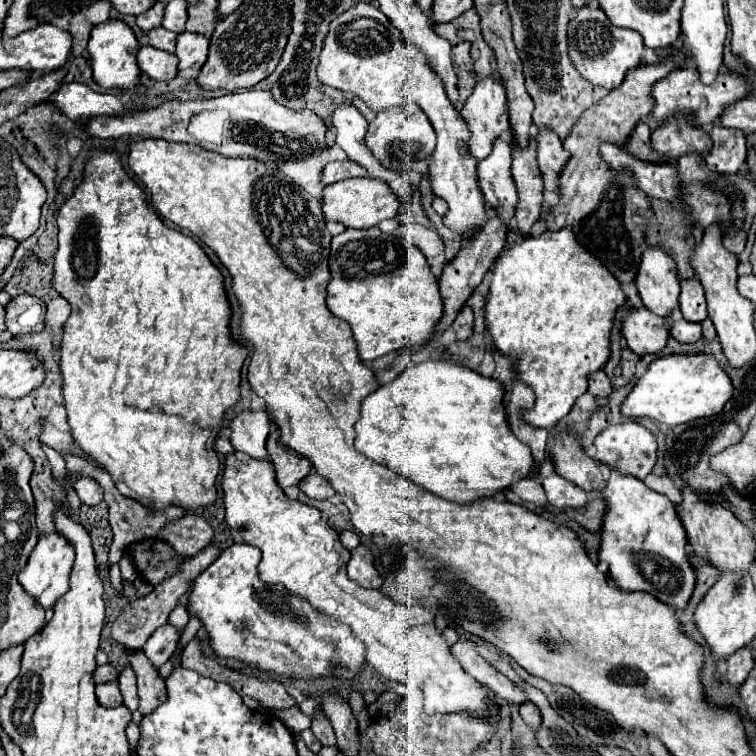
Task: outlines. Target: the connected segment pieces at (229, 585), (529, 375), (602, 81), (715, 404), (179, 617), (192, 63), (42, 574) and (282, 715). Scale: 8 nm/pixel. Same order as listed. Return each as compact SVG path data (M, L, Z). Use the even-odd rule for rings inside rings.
M250 544L228 546L210 568L196 578L188 610L194 612L210 632L212 648L218 656L238 658L278 676L320 678L338 668L346 668L348 680L360 674L364 656L362 642L348 626L318 614L306 600L300 600L282 584L266 584L258 574L260 550Z
M562 228L558 232L550 232L546 230L544 234L540 234L538 238L534 236L528 236L526 240L522 240L520 244L512 246L512 248L506 248L498 260L494 262L494 274L492 274L492 284L490 284L490 296L486 300L486 322L488 322L488 328L486 328L486 334L490 336L490 340L494 342L494 346L504 352L504 354L510 354L512 358L516 358L516 372L518 372L518 378L522 382L526 382L528 386L532 386L534 394L536 394L536 404L532 410L526 410L524 412L524 418L528 424L536 426L536 428L552 428L556 426L568 412L570 408L574 406L576 398L580 394L584 394L588 390L588 374L592 372L598 372L610 358L610 332L612 332L612 326L614 326L614 316L616 316L616 310L620 306L626 304L626 294L622 292L620 288L620 282L614 278L614 274L610 274L610 270L606 270L606 266L602 266L602 262L598 262L598 258L592 258L592 254L574 238L574 232L570 228Z
M582 6L574 20L568 24L568 56L574 68L594 86L614 90L622 84L626 72L640 64L642 36L634 30L616 28L600 8Z
M672 354L654 360L648 372L636 382L634 390L622 404L622 412L630 418L652 418L656 422L678 426L696 418L714 416L726 406L734 394L734 386L726 370L710 354Z
M182 604L174 606L174 610L170 612L170 622L176 624L176 628L180 628L180 632L184 632L184 628L188 624L188 610Z
M182 32L176 40L176 56L180 58L178 68L200 70L208 58L208 38L202 34Z
M46 532L38 536L38 544L30 552L26 566L20 570L18 582L30 596L34 596L40 602L40 606L52 608L56 600L68 590L68 576L72 564L74 564L74 550L70 542L66 542L66 538L62 538L62 534L58 532Z
M296 706L291 708L282 708L282 710L274 710L274 716L278 720L282 720L294 734L310 728L310 718L306 714L302 714Z

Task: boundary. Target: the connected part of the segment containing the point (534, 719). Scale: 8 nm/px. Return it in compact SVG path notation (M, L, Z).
M532 702L520 704L520 706L518 706L518 712L520 712L522 720L524 720L526 724L530 724L532 728L536 728L541 722L540 712L538 712L538 708L536 708Z

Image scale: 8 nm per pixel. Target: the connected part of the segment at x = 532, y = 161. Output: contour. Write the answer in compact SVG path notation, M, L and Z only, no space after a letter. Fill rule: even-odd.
M514 138L510 140L512 144L512 178L516 182L518 190L518 206L516 206L516 222L518 228L524 234L530 234L532 224L540 218L542 214L542 174L538 174L538 164L536 164L536 146L534 138L530 138L528 146L518 150L514 146Z

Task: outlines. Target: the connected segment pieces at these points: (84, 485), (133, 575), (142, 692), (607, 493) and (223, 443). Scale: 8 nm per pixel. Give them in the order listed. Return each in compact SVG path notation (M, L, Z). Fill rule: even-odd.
M86 476L76 478L74 490L76 490L78 498L88 506L94 506L94 504L98 504L102 500L102 488L94 478L86 478Z
M126 556L118 562L120 566L120 574L122 574L122 580L128 580L128 582L134 582L138 578L138 572L134 570L134 564L132 564L132 558Z
M128 652L128 660L138 678L138 696L140 696L140 712L142 716L154 712L166 700L164 680L158 676L158 670L150 664L150 660L138 652Z
M612 468L612 476L602 490L608 504L602 524L600 560L610 564L610 578L626 592L644 590L660 602L684 610L696 586L696 572L688 560L686 530L676 514L674 504L644 486L642 480L622 476Z
M226 428L226 432L222 430L220 434L222 436L218 436L218 442L214 442L214 450L218 450L218 454L230 454L230 452L234 452L234 448L230 444L230 438L226 436L228 434L228 428Z

